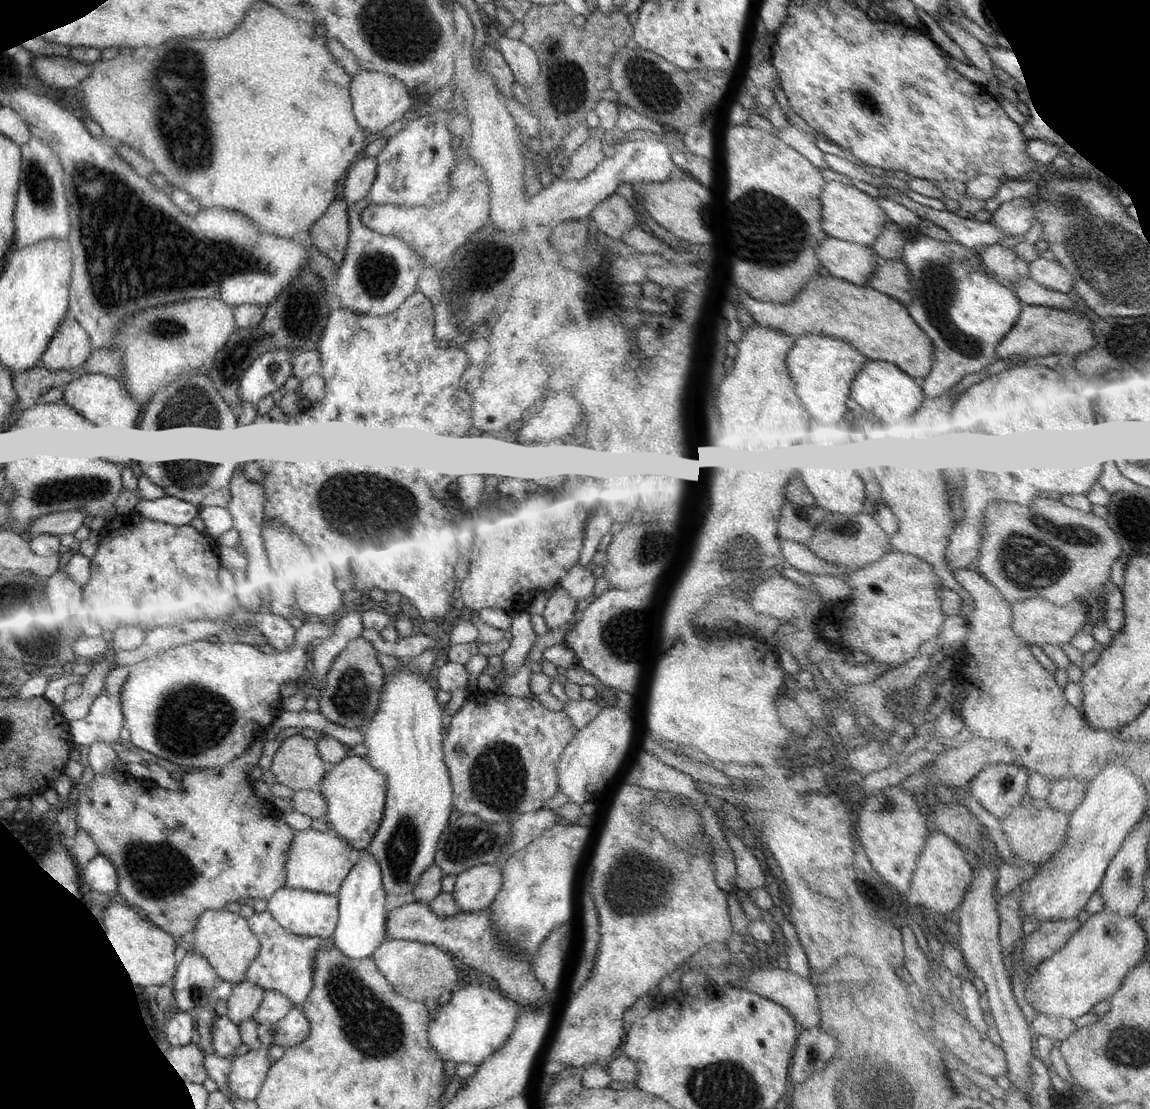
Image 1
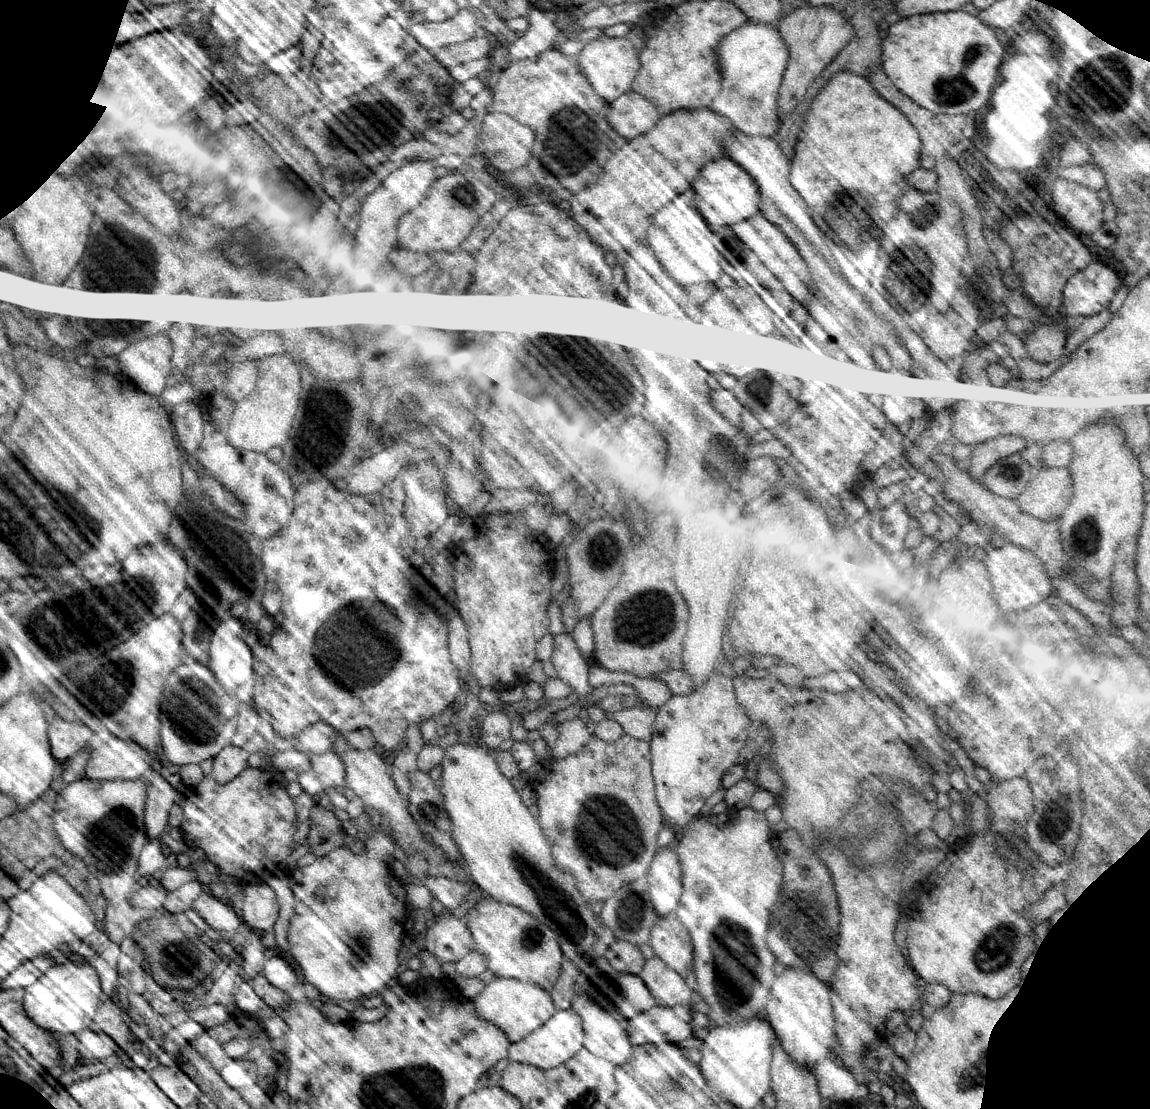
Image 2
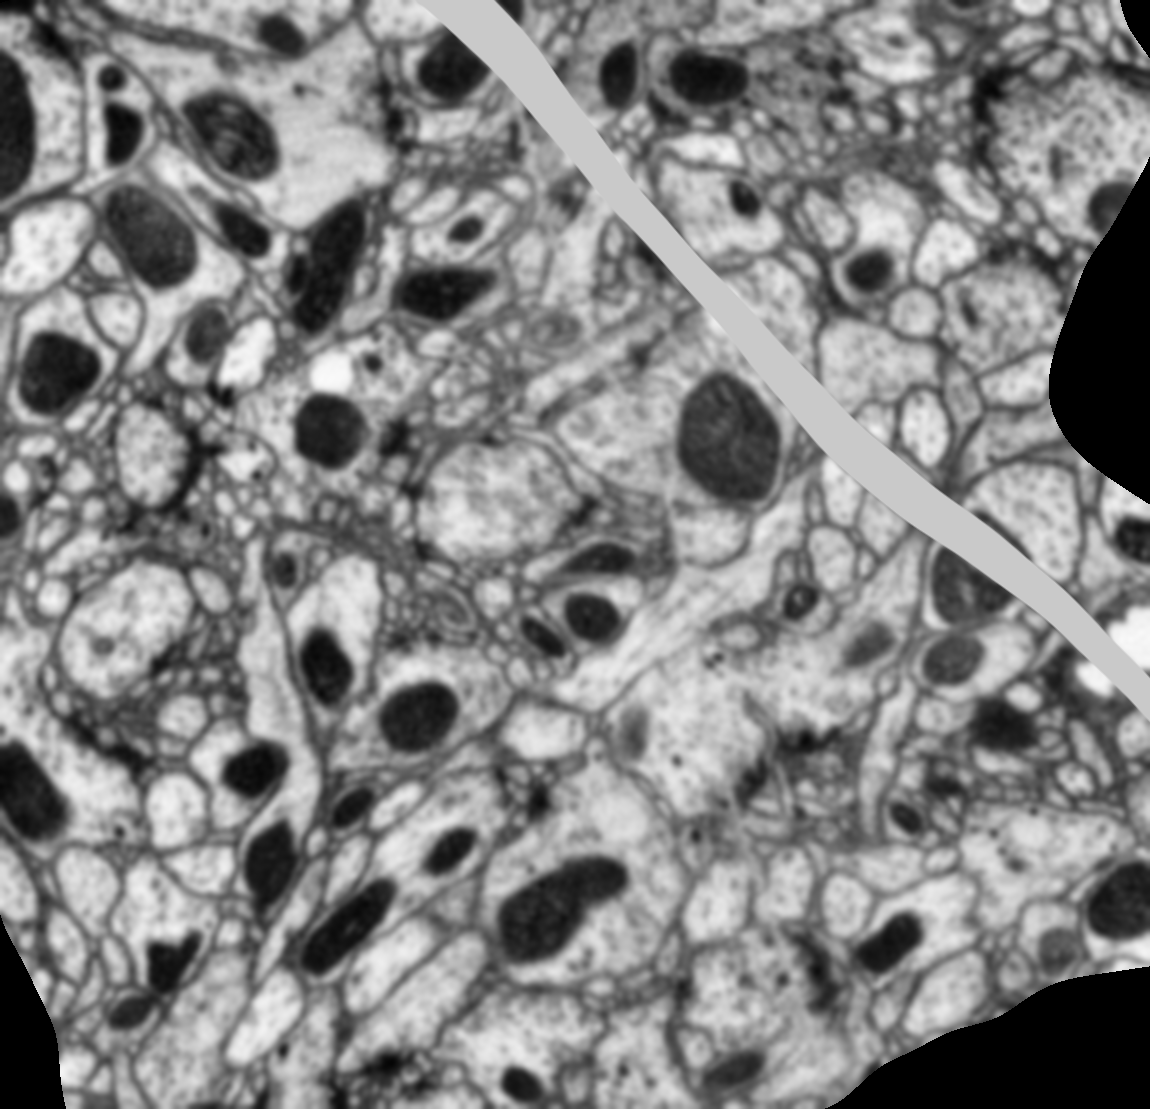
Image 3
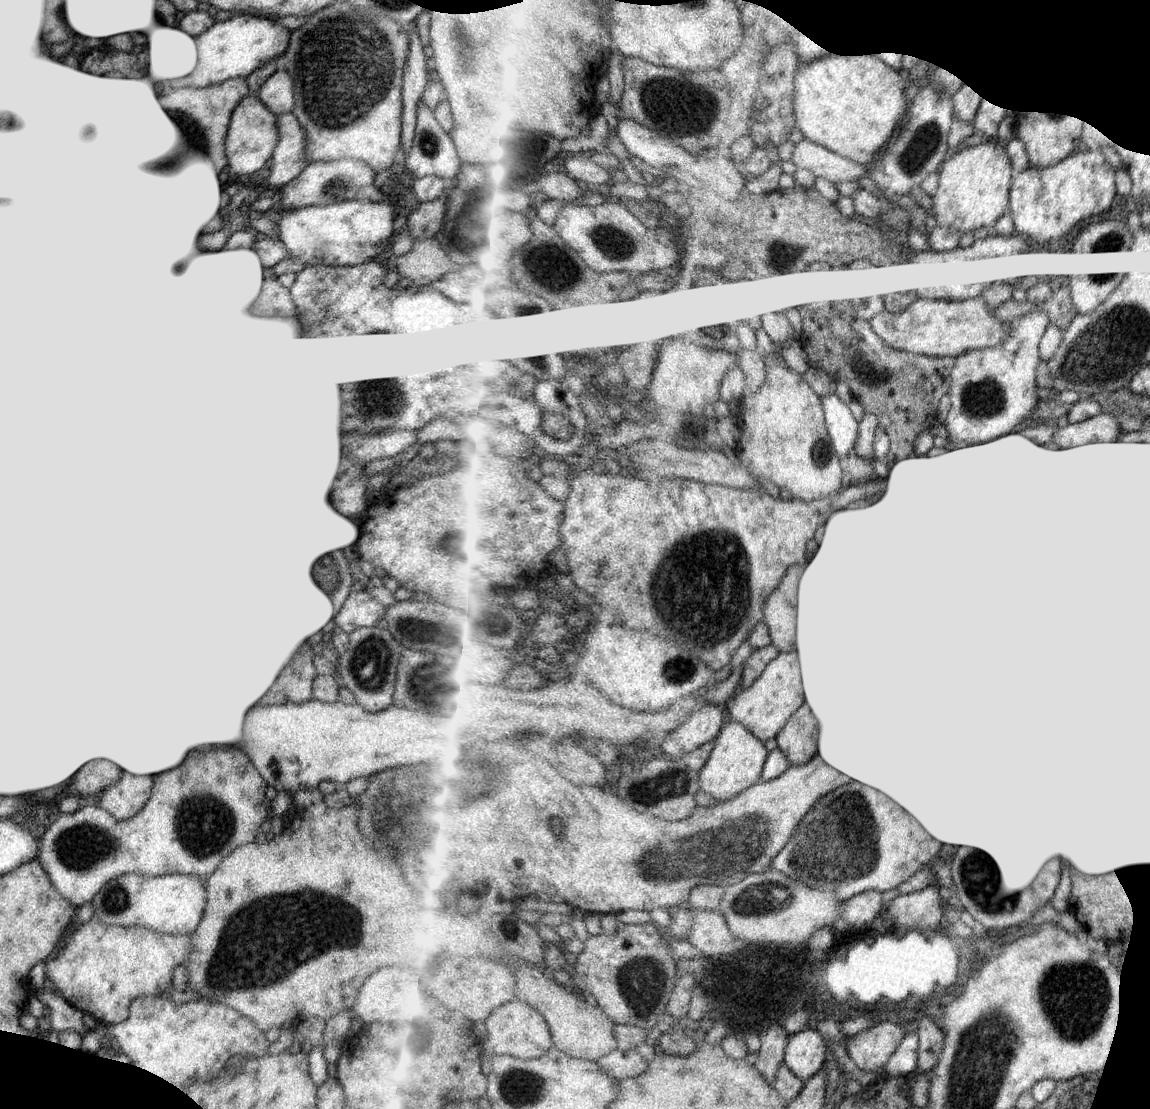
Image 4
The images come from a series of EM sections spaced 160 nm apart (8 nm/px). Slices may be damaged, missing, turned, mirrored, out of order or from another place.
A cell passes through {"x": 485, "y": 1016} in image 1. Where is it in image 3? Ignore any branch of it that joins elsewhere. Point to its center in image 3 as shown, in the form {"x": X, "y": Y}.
{"x": 274, "y": 1009}

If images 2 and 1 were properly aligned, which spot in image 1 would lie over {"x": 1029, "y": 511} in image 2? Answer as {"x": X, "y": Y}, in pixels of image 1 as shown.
{"x": 980, "y": 831}

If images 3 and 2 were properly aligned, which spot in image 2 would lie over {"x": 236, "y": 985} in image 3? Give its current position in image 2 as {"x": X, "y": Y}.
{"x": 670, "y": 1095}

